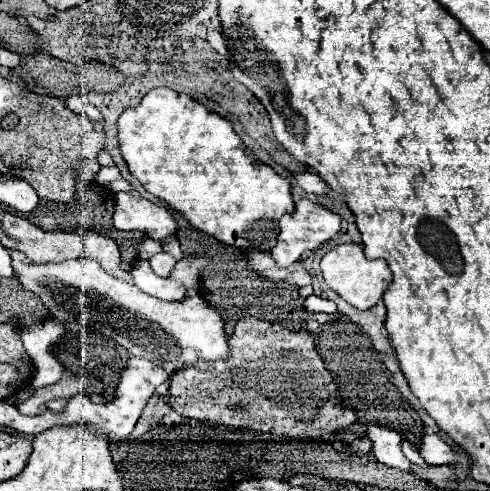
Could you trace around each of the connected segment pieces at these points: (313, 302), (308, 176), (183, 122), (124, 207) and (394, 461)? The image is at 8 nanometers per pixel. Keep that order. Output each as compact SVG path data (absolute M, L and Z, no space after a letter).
M311 294L307 300L305 300L305 308L309 312L325 312L325 314L335 314L337 312L337 306L331 302L331 300L323 300L315 294Z
M297 172L297 174L293 174L293 176L295 176L297 184L299 184L305 192L319 194L319 196L323 196L323 194L327 194L327 192L329 192L327 184L323 184L323 182L321 182L321 178L319 178L319 176L315 176L313 172Z
M171 88L151 90L135 108L129 108L119 116L117 140L129 172L141 182L141 186L155 198L167 202L173 210L181 212L193 228L215 236L221 244L241 250L269 252L277 242L279 218L295 210L289 180L259 162L253 154L247 154L245 144L235 134L231 122L211 112L189 94Z
M117 192L115 198L117 198L117 206L115 206L113 222L117 230L139 230L157 242L165 242L169 236L177 234L177 220L165 206L157 206L155 202L149 202L147 198L131 196L127 192Z
M369 424L365 428L365 436L371 440L373 444L373 456L391 468L399 468L399 470L409 470L409 462L405 460L403 452L401 452L401 434L385 428L385 426L377 426L377 424Z

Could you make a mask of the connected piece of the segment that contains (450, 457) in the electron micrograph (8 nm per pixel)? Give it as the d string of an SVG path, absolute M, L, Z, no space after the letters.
M425 434L417 452L429 466L443 466L455 460L453 448L445 440L441 440L437 434Z

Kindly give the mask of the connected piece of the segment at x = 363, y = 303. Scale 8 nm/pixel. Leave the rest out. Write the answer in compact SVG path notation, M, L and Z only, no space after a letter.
M341 244L341 246L331 248L321 258L319 268L321 268L321 274L327 282L327 286L359 310L373 308L381 300L387 286L391 284L391 270L389 270L387 262L385 260L369 260L363 254L363 248L359 244Z

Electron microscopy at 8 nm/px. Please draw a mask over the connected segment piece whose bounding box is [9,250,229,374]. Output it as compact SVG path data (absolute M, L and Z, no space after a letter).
M9 250L13 258L15 278L23 290L41 300L57 320L67 322L71 332L91 332L91 340L97 336L111 338L119 344L119 350L127 356L143 356L159 362L169 374L183 364L195 364L199 360L223 360L229 356L227 336L223 322L215 308L211 308L199 294L183 302L165 302L135 288L135 284L109 276L95 260L79 258L59 264L33 264L23 252Z

